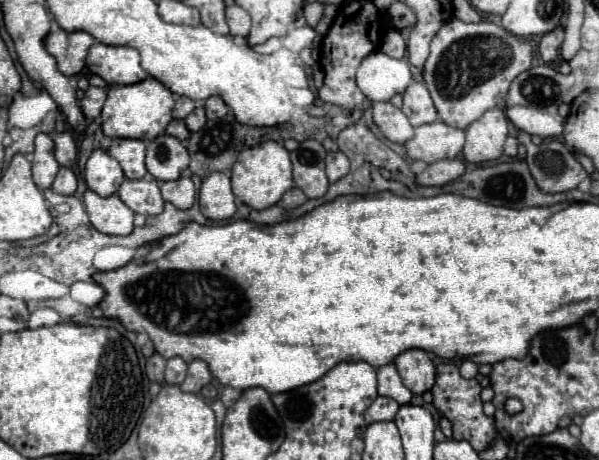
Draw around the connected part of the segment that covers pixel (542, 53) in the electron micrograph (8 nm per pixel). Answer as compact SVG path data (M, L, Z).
M556 27L554 31L546 33L539 43L539 56L542 57L546 63L556 61L558 55L560 55L560 45L562 45L562 41L564 41L564 29L562 29L562 27Z

